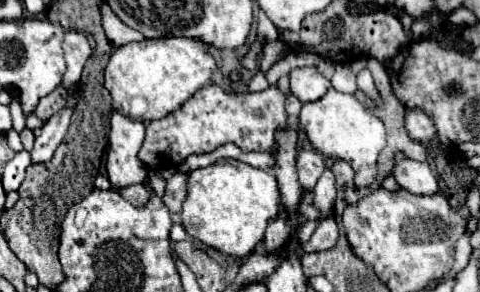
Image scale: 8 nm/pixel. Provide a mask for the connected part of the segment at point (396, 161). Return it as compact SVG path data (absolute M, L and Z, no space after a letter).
M395 153L393 157L393 177L403 189L417 195L433 195L439 191L437 179L429 163L409 159L407 155L401 153Z

